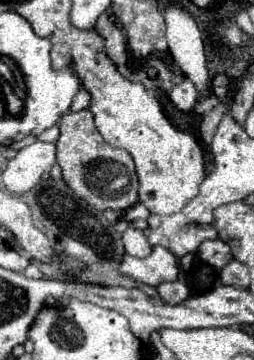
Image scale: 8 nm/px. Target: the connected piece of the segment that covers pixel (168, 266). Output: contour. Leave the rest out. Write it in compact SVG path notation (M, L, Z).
M154 246L154 252L148 258L134 258L134 256L124 256L124 262L120 264L120 272L150 284L158 286L160 282L174 282L178 276L178 266L176 266L176 256L166 250L164 246Z

